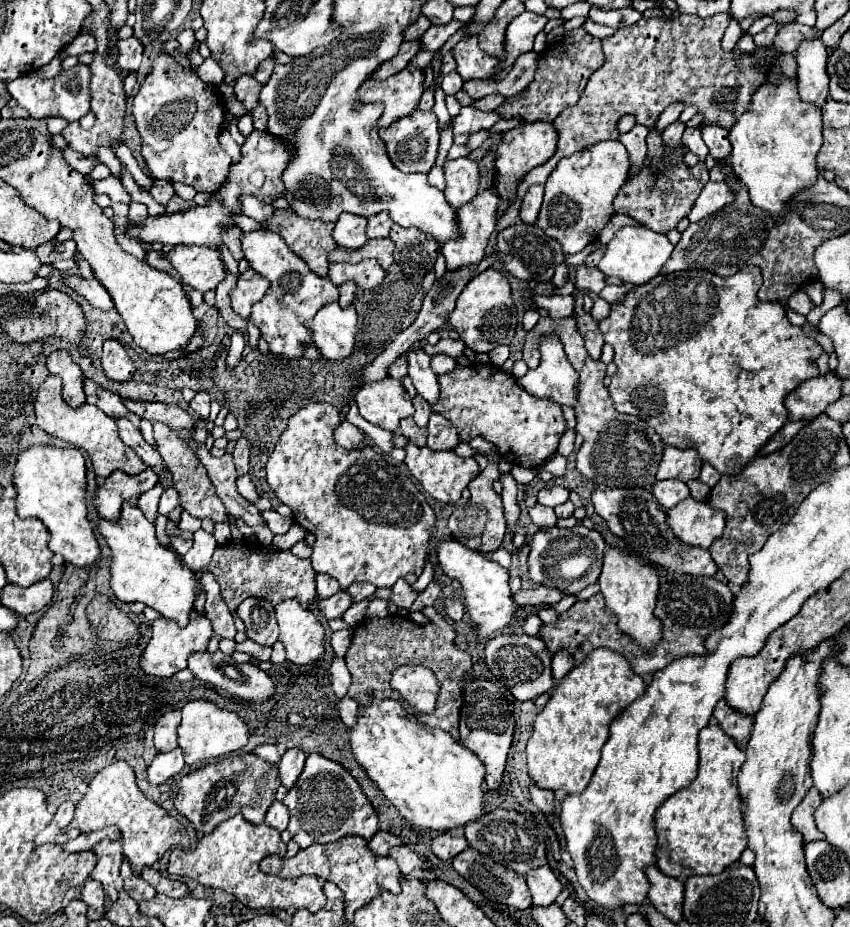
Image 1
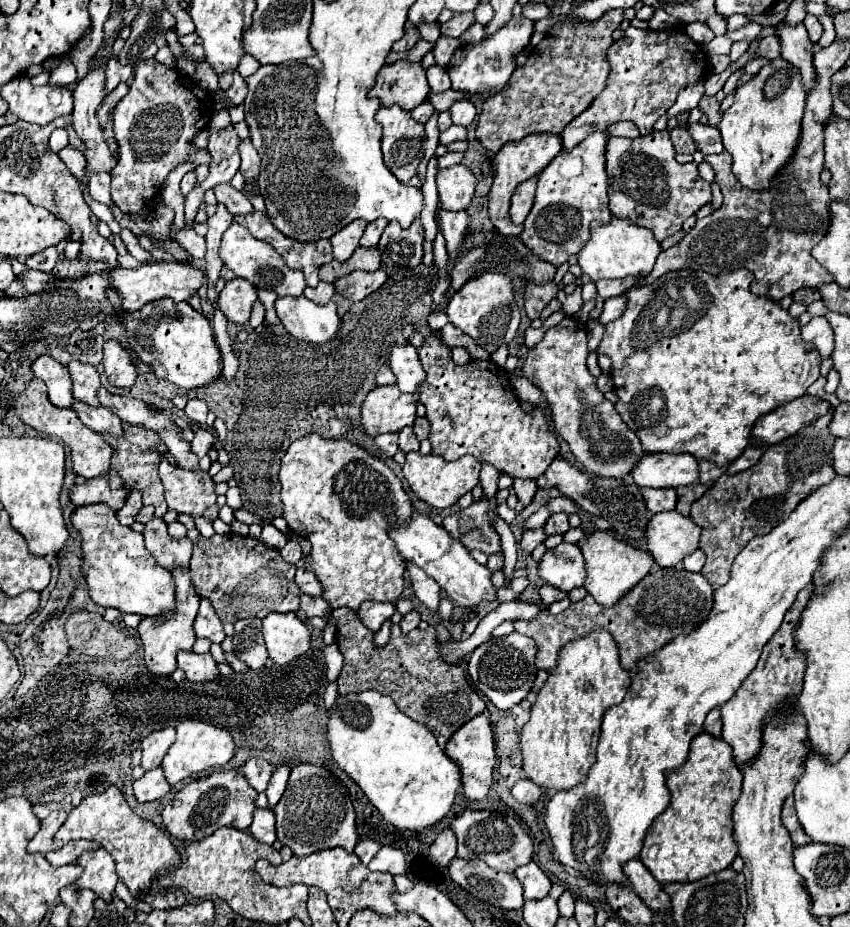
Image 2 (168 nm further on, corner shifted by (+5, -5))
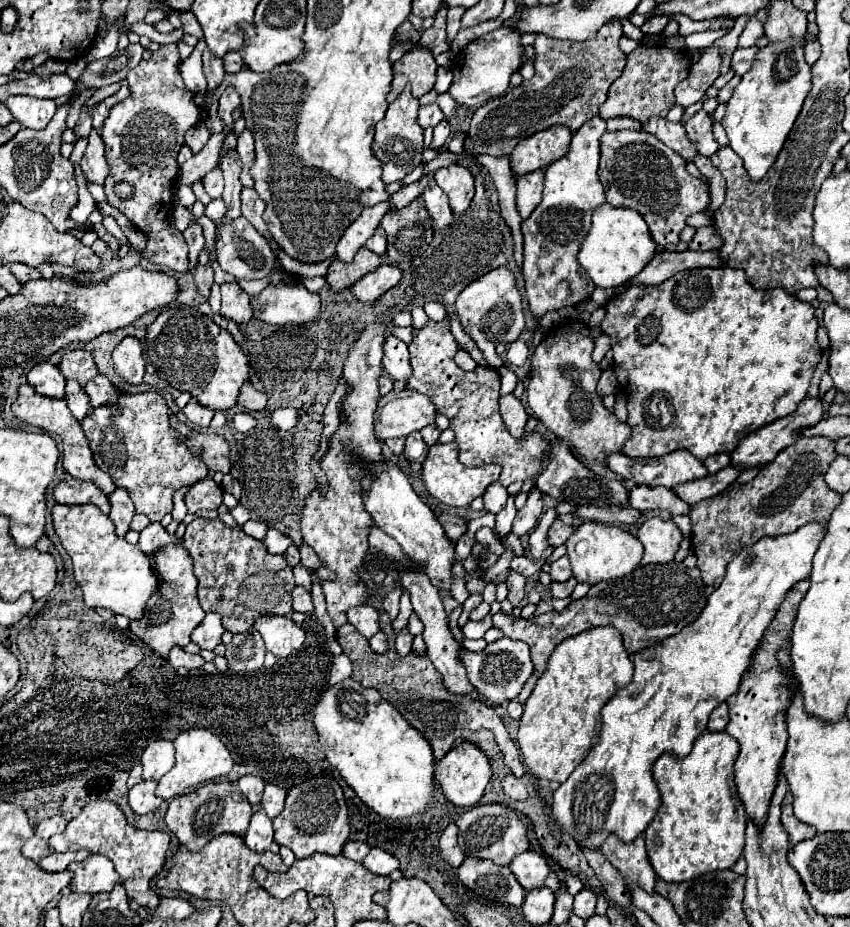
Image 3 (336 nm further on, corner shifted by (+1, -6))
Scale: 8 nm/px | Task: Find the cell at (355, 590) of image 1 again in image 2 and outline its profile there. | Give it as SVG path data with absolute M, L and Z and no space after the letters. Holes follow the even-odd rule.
M337 608L331 612L339 624L337 624L337 646L345 658L345 666L337 678L337 686L339 686L339 696L347 696L347 694L357 694L363 690L377 690L389 698L393 698L393 702L397 704L397 708L413 718L415 722L427 726L431 732L435 732L437 742L441 748L445 748L447 740L467 722L471 720L475 714L485 710L485 702L483 698L471 688L471 684L465 678L465 670L461 668L461 664L451 664L441 656L439 650L439 638L437 638L437 630L435 626L429 626L425 630L411 630L409 634L403 634L399 624L391 624L391 638L385 646L377 648L373 644L375 632L371 632L369 628L363 626L363 622L359 620L359 614L351 608Z

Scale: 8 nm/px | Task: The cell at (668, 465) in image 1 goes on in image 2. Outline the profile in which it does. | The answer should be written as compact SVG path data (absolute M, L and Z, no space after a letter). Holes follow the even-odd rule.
M647 454L631 474L641 488L677 488L699 480L697 458L691 454Z

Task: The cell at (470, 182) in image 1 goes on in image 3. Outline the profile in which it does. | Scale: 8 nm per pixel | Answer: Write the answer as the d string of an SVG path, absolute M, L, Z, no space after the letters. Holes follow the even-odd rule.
M449 165L435 173L437 185L447 193L453 213L463 213L473 199L473 175L467 167Z

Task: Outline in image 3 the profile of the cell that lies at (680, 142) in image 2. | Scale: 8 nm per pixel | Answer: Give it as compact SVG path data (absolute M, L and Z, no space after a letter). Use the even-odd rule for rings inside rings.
M651 117L647 123L643 123L643 131L655 135L667 147L675 149L685 161L693 161L693 157L697 155L697 149L687 139L687 133L681 123L671 123L661 117Z

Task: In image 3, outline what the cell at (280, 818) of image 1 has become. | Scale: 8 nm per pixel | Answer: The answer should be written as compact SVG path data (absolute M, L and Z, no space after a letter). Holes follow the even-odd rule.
M263 809L253 813L249 829L243 839L245 839L245 845L253 851L269 849L269 845L273 843L273 827L271 827L271 819L265 817Z

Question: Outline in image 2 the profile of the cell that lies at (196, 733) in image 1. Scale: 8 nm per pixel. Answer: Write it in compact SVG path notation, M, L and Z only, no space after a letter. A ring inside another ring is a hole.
M183 720L177 724L177 740L173 742L169 752L165 754L161 766L165 770L169 784L175 786L183 778L189 778L197 772L225 766L233 758L233 752L235 752L233 736L229 732L225 732L223 728L217 728L213 724L199 722L199 720Z

